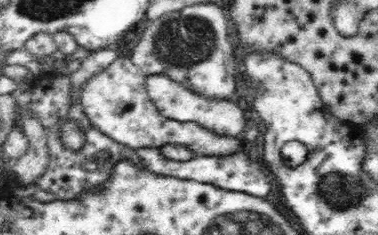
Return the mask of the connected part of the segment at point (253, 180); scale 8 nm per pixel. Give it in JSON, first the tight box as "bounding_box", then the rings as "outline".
{"bounding_box":[136,148,271,198],"outline":[[[137,148],[136,153],[139,158],[142,158],[142,161],[146,163],[146,166],[149,166],[150,172],[155,173],[161,176],[169,176],[180,178],[181,180],[193,180],[195,182],[203,182],[205,184],[211,184],[217,188],[222,188],[223,190],[233,190],[239,192],[246,192],[251,194],[254,197],[265,198],[269,196],[271,192],[271,184],[267,175],[263,173],[263,170],[259,167],[257,162],[249,159],[249,156],[245,155],[243,152],[235,152],[231,154],[225,154],[225,156],[199,156],[195,155],[191,160],[167,160],[161,153],[160,148]]]}

